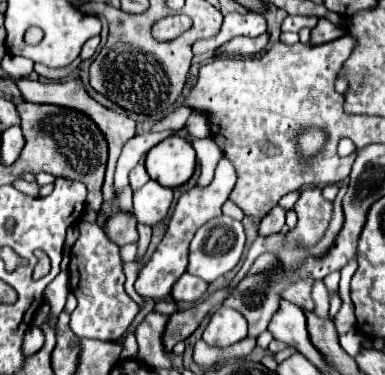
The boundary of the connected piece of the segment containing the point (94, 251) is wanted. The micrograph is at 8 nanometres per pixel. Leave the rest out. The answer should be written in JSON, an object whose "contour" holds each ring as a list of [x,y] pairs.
{"contour":[[[82,221],[78,227],[80,237],[70,251],[70,267],[68,267],[70,291],[78,299],[78,307],[70,315],[70,329],[78,337],[116,341],[128,331],[140,307],[124,291],[126,275],[124,275],[124,261],[120,257],[120,247],[108,241],[98,223]]]}

